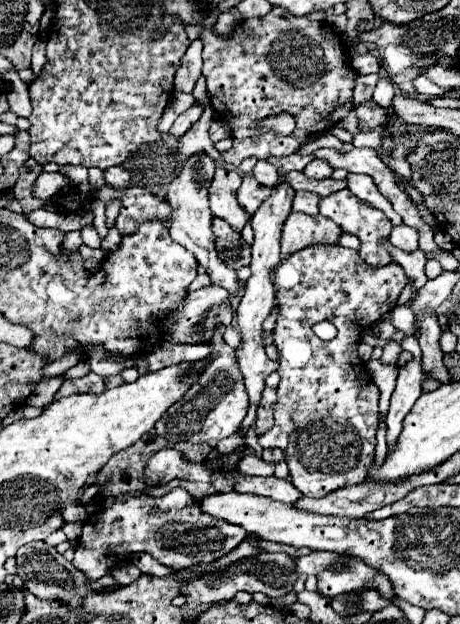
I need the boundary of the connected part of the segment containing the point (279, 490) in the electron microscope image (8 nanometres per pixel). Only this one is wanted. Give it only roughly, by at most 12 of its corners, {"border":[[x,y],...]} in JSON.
{"border":[[237,475],[239,493],[295,503],[299,489],[277,477]]}

